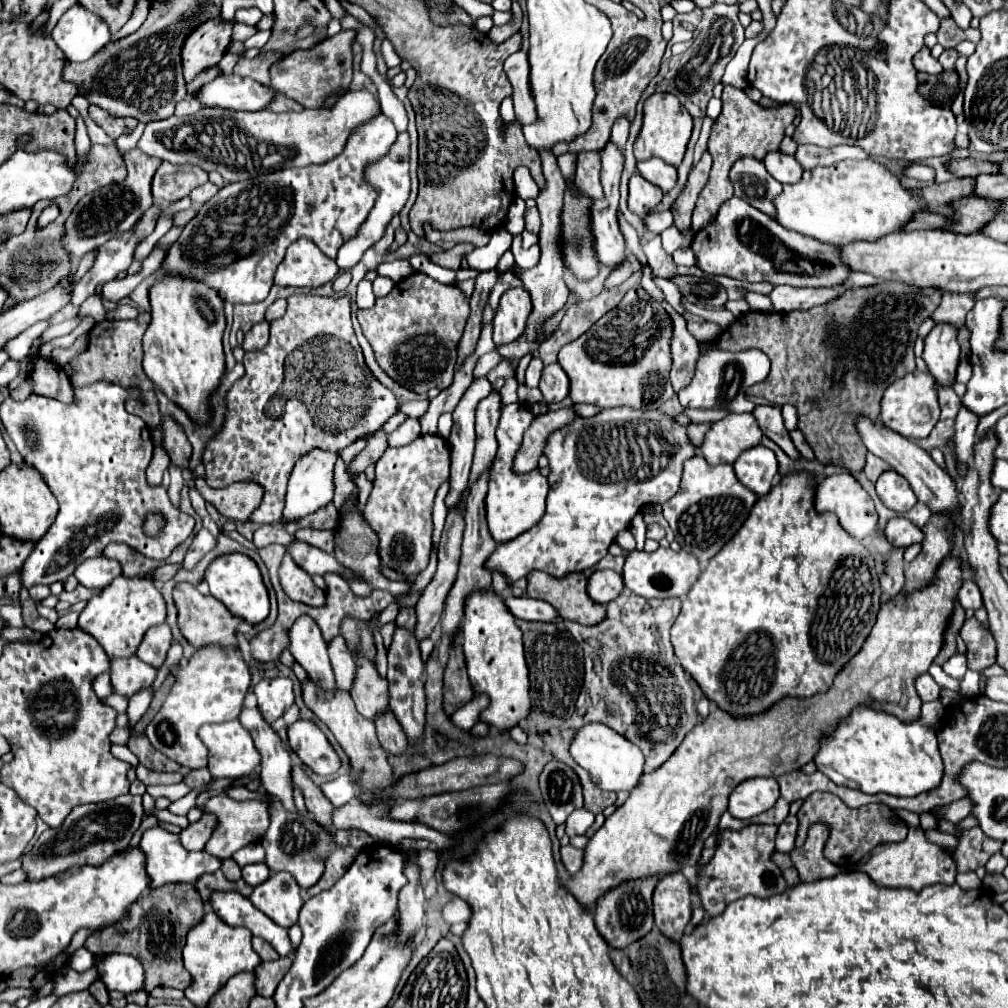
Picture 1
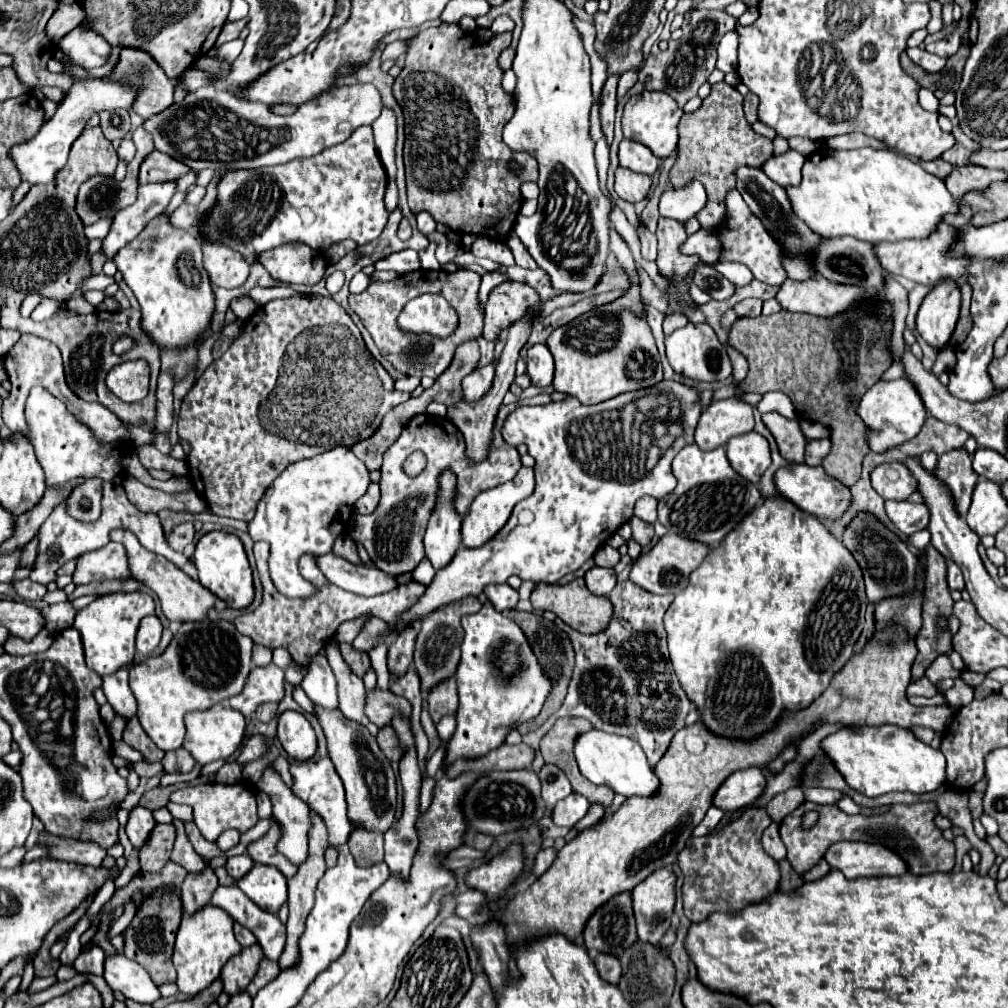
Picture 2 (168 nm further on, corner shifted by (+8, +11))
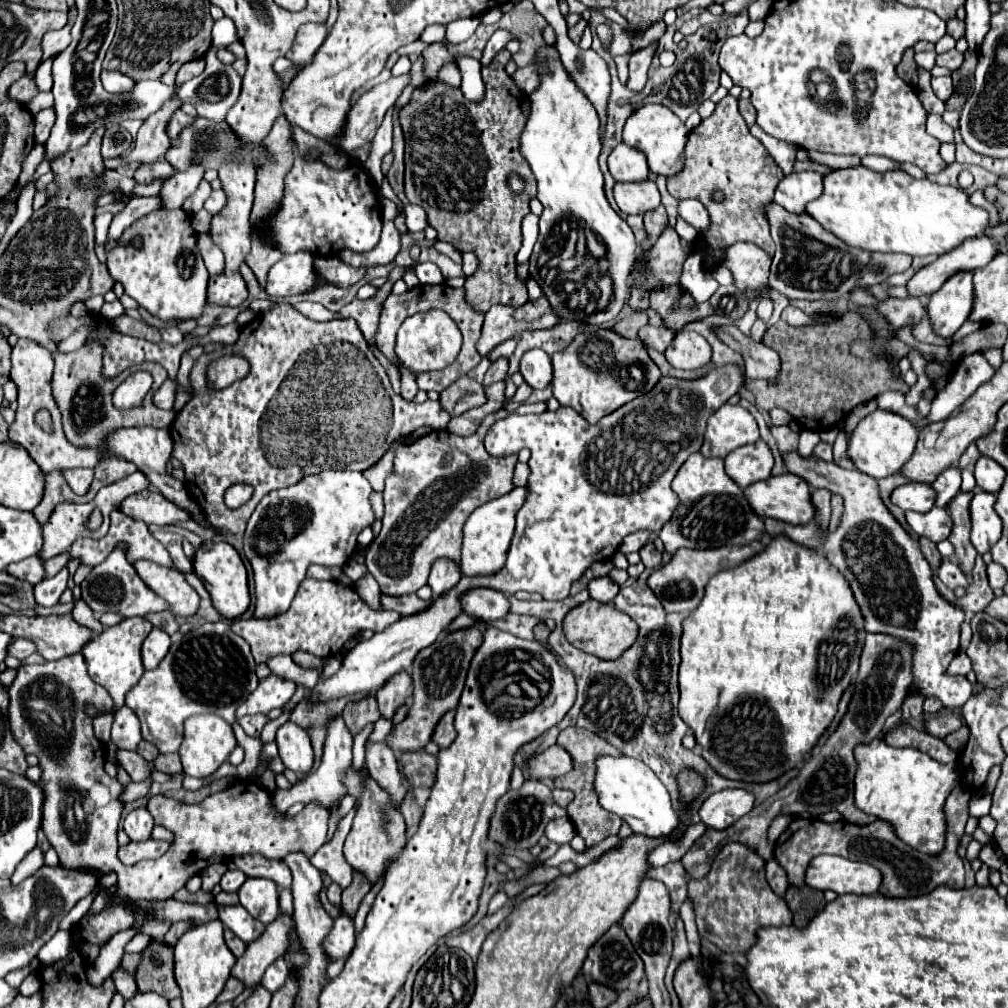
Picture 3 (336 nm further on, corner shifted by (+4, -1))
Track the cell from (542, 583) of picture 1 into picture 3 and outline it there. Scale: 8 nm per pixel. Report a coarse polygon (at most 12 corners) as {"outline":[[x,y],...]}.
{"outline":[[588,599],[564,617],[576,649],[616,659],[636,641],[636,623]]}

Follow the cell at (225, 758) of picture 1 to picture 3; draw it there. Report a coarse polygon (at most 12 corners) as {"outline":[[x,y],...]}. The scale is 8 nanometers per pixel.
{"outline":[[218,715],[184,723],[186,775],[208,777],[236,749]]}

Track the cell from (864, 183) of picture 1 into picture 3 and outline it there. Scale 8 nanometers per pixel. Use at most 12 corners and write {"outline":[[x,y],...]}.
{"outline":[[864,165],[806,213],[850,247],[944,255],[988,227],[964,191]]}

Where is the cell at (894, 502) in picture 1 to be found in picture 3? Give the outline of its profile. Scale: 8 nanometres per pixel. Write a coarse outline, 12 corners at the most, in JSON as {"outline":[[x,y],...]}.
{"outline":[[906,483],[892,491],[902,511],[930,511],[928,483]]}

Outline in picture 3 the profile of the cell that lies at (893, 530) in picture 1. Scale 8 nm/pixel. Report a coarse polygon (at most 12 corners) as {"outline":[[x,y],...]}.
{"outline":[[940,507],[928,513],[906,511],[906,523],[918,537],[934,543],[952,529]]}

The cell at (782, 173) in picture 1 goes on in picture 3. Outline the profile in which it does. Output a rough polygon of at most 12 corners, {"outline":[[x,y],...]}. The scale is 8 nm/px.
{"outline":[[816,171],[786,175],[774,201],[792,213],[820,197]]}

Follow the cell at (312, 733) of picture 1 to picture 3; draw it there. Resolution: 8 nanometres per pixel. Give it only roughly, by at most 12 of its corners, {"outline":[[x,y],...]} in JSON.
{"outline":[[292,721],[276,731],[286,769],[310,773],[314,751],[304,727]]}

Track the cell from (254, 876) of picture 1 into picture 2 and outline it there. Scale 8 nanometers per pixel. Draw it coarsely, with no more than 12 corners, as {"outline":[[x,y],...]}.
{"outline":[[248,855],[230,857],[224,867],[238,881],[254,867]]}

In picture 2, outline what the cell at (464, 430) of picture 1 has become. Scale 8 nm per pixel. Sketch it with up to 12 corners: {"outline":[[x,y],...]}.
{"outline":[[440,475],[440,501],[430,517],[424,549],[434,569],[460,547],[452,495],[456,477]]}

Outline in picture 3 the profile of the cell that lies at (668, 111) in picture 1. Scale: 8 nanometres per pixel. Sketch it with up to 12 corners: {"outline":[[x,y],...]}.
{"outline":[[664,105],[636,109],[624,143],[654,175],[684,167],[686,125]]}

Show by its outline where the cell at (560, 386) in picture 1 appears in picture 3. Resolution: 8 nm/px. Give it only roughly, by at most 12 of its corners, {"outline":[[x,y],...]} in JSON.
{"outline":[[542,349],[522,357],[520,373],[532,389],[552,383],[552,361]]}

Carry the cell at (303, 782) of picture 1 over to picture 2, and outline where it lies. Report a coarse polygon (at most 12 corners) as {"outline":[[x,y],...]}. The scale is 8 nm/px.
{"outline":[[316,813],[310,855],[288,879],[288,939],[280,969],[296,965],[298,939],[326,871],[326,825]]}

